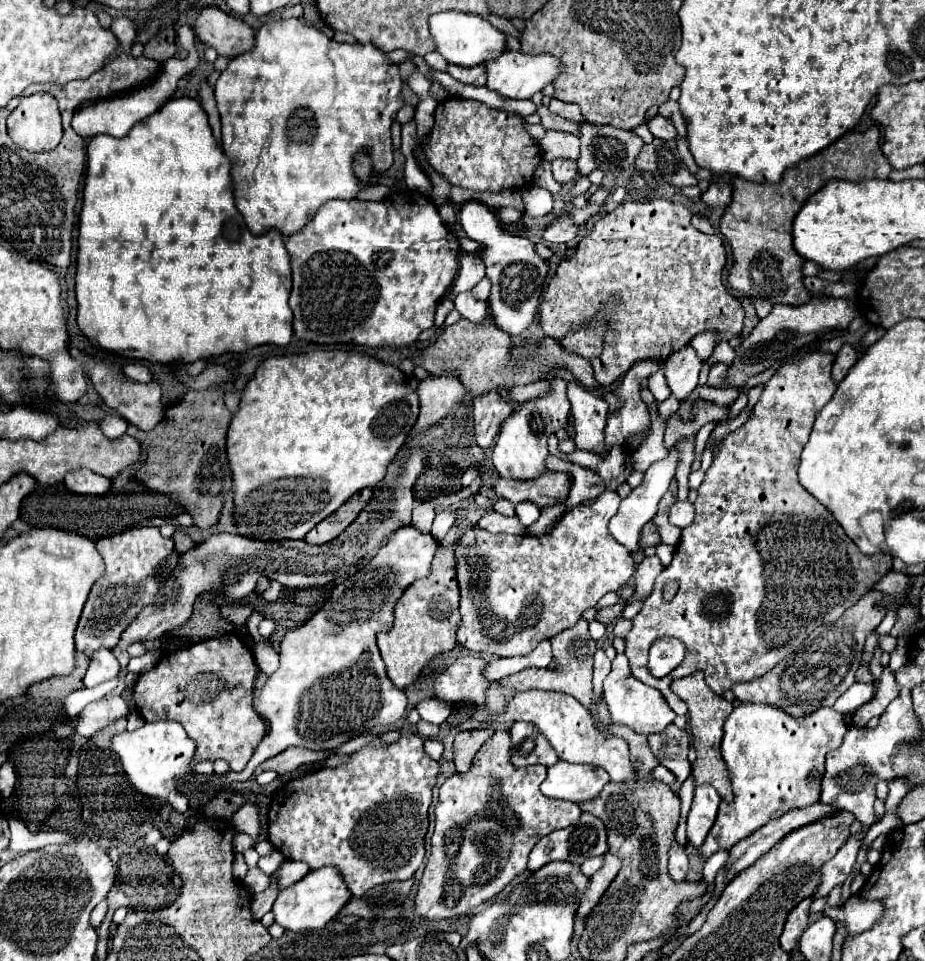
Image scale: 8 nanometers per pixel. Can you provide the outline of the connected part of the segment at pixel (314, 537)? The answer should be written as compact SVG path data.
M365 488L357 494L353 494L353 498L349 498L349 502L345 502L345 506L341 506L341 510L337 510L337 514L331 514L329 518L325 518L325 522L321 522L321 526L317 526L317 530L311 530L305 536L307 544L325 544L335 540L355 518L357 514L365 508L365 504L371 498L371 488Z

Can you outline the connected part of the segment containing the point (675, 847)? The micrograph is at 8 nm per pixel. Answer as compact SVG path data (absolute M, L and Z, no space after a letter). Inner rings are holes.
M673 840L671 844L671 850L669 850L669 874L673 880L681 882L685 880L685 874L687 874L687 854L685 854L685 846L679 844L677 840Z

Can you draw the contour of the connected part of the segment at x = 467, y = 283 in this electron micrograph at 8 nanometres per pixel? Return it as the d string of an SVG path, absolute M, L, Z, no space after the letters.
M465 254L459 260L459 274L453 282L453 294L469 292L481 278L485 276L485 266L481 266L481 258L477 254Z

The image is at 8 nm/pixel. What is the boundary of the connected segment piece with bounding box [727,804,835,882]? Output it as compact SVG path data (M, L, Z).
M811 804L811 806L799 808L799 810L795 808L795 810L789 810L787 814L783 814L781 818L767 822L765 826L761 826L759 830L755 830L751 836L739 840L731 848L731 856L727 860L727 866L731 866L727 882L735 874L739 874L747 866L751 866L767 850L771 850L771 846L775 842L779 842L785 834L789 834L791 830L795 830L799 826L805 826L805 824L817 820L817 818L825 818L829 814L835 814L835 810L829 808L829 806L819 806L819 804Z

